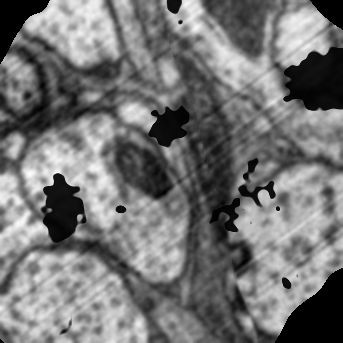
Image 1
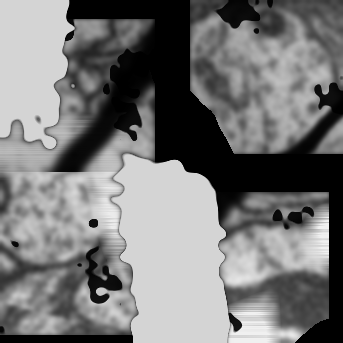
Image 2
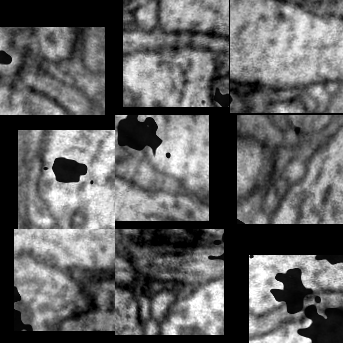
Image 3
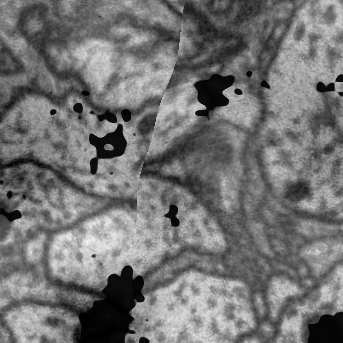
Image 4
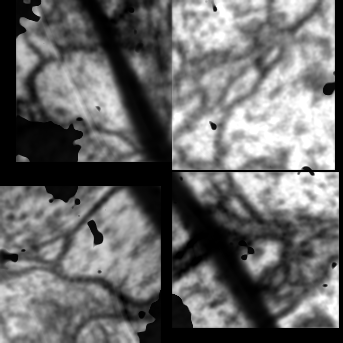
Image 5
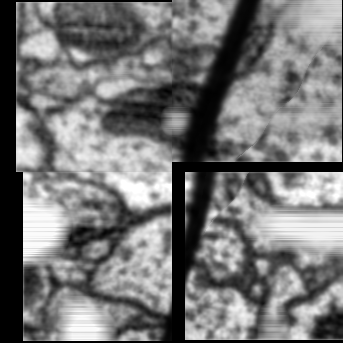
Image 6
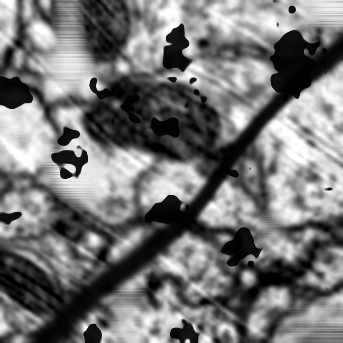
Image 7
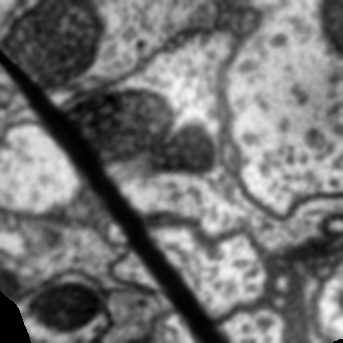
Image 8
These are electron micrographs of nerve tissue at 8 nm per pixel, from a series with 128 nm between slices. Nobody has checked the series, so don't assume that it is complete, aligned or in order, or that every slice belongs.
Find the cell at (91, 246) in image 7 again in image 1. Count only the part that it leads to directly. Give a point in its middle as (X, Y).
(10, 146)

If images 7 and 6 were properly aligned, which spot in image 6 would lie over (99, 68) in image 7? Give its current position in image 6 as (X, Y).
(115, 76)

